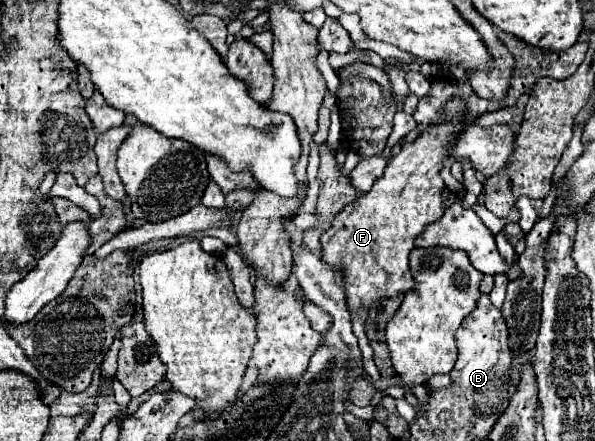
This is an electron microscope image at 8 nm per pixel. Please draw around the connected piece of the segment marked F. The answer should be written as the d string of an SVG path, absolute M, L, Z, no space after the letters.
M452 98L444 108L444 118L448 124L430 126L414 142L404 144L396 158L388 162L384 176L374 182L372 190L364 194L364 198L344 206L344 210L334 218L332 228L320 238L322 262L342 276L352 328L362 350L364 370L372 381L377 381L380 374L372 360L372 346L366 336L368 310L382 296L394 298L414 286L408 268L408 254L424 228L442 216L442 190L446 184L440 178L440 168L442 160L450 154L450 146L454 144L458 132L464 128L460 124L462 114L464 104L458 98Z

